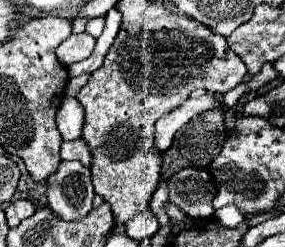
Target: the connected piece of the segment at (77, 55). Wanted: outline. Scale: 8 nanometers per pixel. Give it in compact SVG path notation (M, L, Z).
M82 32L79 34L71 34L65 41L58 45L56 49L56 57L62 65L70 67L72 63L78 63L86 57L90 57L90 53L94 51L96 39Z

